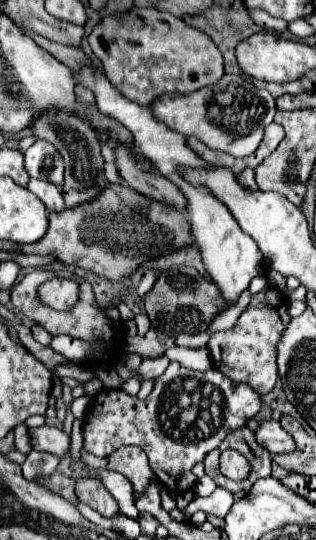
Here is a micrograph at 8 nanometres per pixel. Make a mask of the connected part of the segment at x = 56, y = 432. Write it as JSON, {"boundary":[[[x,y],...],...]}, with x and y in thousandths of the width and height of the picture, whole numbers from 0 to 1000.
{"boundary":[[[136,785],[123,793],[92,793],[92,811],[98,822],[130,822],[130,837],[161,837],[187,848],[218,833],[218,807],[174,789]]]}

